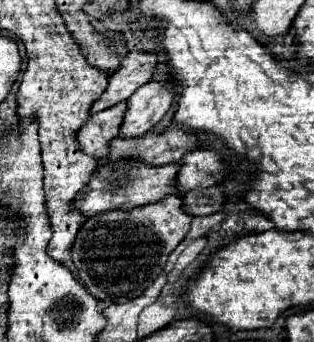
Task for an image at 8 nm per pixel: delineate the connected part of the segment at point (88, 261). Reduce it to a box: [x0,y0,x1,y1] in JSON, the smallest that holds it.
[71,195,191,303]

